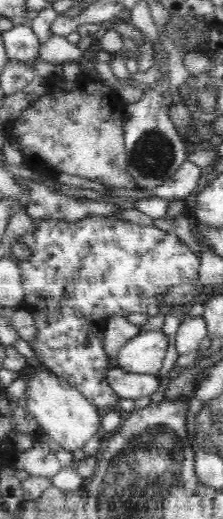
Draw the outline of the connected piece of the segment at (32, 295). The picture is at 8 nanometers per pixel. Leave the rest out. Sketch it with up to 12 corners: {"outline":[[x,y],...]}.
{"outline":[[116,216],[17,239],[34,363],[120,401],[109,317],[197,281],[174,231]]}

